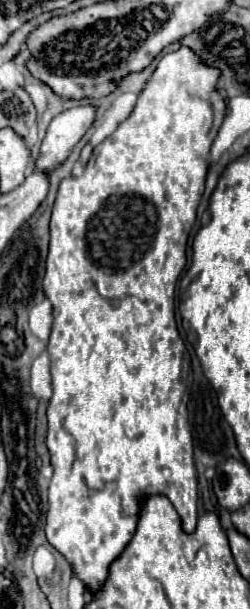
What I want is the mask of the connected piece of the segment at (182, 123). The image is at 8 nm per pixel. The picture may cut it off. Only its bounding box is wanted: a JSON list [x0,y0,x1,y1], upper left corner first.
[44,45,226,591]

